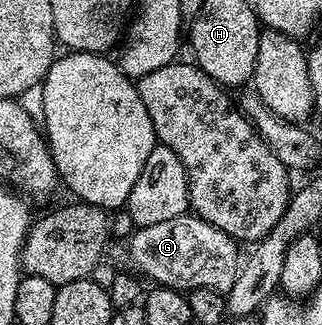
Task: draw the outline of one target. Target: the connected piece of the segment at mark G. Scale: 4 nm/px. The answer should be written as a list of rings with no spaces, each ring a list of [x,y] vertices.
[[[190,212],[183,213],[177,219],[169,219],[166,223],[136,228],[129,245],[131,257],[135,260],[134,268],[140,274],[145,273],[159,287],[176,291],[209,287],[226,295],[239,274],[241,252],[234,237]]]

